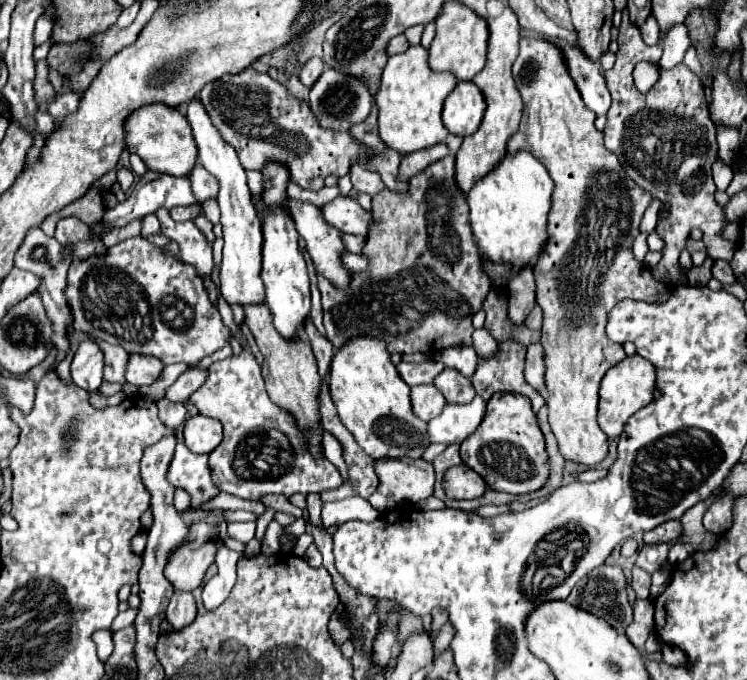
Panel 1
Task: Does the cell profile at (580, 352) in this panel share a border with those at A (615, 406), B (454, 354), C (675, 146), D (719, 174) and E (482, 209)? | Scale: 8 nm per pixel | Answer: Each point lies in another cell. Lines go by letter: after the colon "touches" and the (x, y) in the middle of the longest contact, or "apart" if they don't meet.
A: touches (599, 398)
B: apart
C: touches (623, 168)
D: apart
E: touches (551, 196)

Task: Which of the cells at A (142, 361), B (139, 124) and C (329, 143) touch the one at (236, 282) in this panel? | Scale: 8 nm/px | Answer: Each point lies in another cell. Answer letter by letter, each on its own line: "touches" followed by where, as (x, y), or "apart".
A: apart
B: touches (192, 134)
C: touches (221, 133)

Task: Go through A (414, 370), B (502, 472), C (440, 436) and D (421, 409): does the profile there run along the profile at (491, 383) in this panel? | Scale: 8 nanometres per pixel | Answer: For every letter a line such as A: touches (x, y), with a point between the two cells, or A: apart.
A: apart
B: touches (519, 393)
C: touches (482, 398)
D: apart

